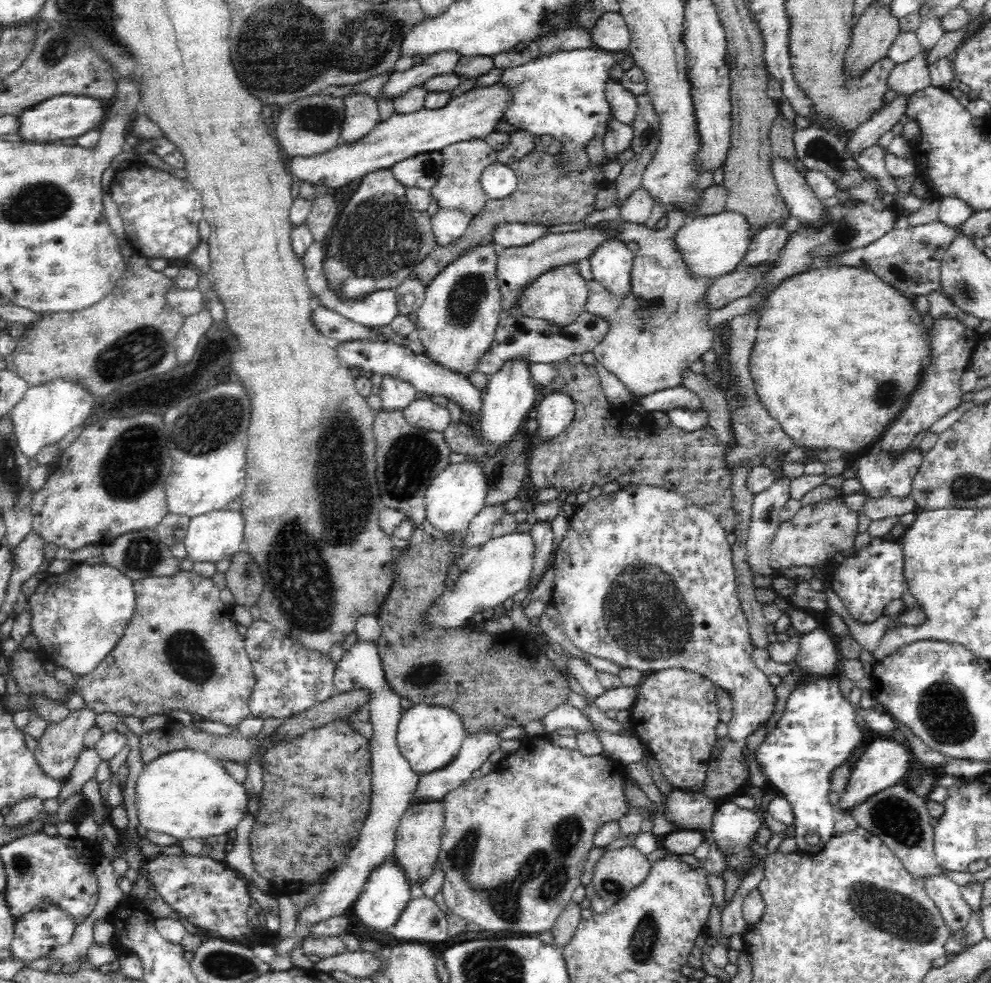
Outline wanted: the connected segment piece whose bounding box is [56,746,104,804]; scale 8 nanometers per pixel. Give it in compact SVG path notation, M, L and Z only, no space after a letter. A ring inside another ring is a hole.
M95 746L92 748L83 747L69 774L68 782L64 782L60 788L59 796L56 798L59 804L68 800L72 795L82 792L82 786L96 776L96 770L103 761Z

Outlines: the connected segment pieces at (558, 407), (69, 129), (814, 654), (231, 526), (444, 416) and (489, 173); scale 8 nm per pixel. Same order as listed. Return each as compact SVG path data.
M554 392L546 394L539 402L537 420L540 438L559 436L575 415L575 404L568 393Z
M72 94L55 96L24 110L19 117L19 135L26 142L42 144L57 142L60 138L75 139L86 131L100 128L106 116L106 109L101 100L94 97Z
M823 623L814 630L803 633L800 639L800 649L795 658L802 670L802 675L811 677L828 677L838 673L839 650L835 638Z
M216 509L189 519L188 528L182 544L186 560L196 562L212 562L218 564L222 560L231 560L237 552L245 549L244 545L244 519L241 512Z
M430 399L412 401L403 410L404 418L412 427L442 433L450 423L450 411L447 407L440 406Z
M496 161L482 173L481 185L488 199L500 200L516 190L517 178L509 165Z

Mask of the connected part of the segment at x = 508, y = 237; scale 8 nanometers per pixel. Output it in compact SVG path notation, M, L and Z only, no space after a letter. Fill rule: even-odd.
M533 223L500 224L493 233L493 242L501 248L523 247L542 238L548 232L548 225Z

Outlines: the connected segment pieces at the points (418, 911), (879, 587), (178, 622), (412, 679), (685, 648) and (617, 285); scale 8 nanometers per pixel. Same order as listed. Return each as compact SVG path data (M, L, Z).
M418 893L388 931L402 942L444 942L449 936L447 916L434 899Z
M866 546L850 562L842 562L834 576L829 576L834 592L842 599L854 620L872 624L885 614L889 602L898 600L909 590L904 577L904 555L900 546Z
M181 571L169 577L144 577L133 581L132 588L136 606L123 637L91 673L77 679L76 690L83 696L86 707L97 714L111 712L120 718L131 716L142 722L154 714L184 711L228 726L240 724L250 714L254 673L244 651L245 637L236 631L237 624L230 618L230 608L220 598L220 589L211 578L193 571Z
M464 531L446 533L444 539L409 544L397 553L394 559L393 585L376 615L382 627L381 637L376 644L378 657L386 683L401 699L408 698L414 705L424 703L457 712L467 734L475 733L476 730L499 733L509 726L523 727L527 722L544 718L550 711L558 709L558 706L569 703L568 694L574 692L568 677L570 671L566 672L569 670L567 660L570 654L565 651L555 655L550 650L541 653L534 639L526 637L526 634L515 628L511 633L484 636L484 632L480 628L474 630L473 625L472 630L468 630L466 626L462 626L460 630L441 630L429 628L425 624L425 612L446 590L444 582L448 579L449 567L461 565L462 557L472 549L463 544L464 539Z
M639 485L626 489L620 488L617 492L602 492L596 498L590 498L586 504L578 505L570 518L568 530L559 545L556 560L553 566L555 588L551 594L550 605L556 608L560 615L562 628L568 640L580 648L586 655L611 660L620 664L622 669L636 669L651 673L664 669L684 669L701 674L709 678L714 685L719 685L732 697L734 706L732 718L727 722L727 736L730 741L739 745L745 744L745 739L764 724L774 710L774 686L770 685L767 676L754 665L750 654L755 647L750 636L750 627L742 610L736 584L736 567L732 546L726 541L726 530L714 518L714 515L700 507L696 507L690 499L672 490L658 486Z
M617 238L604 240L588 256L593 279L616 297L626 296L631 289L630 270L634 253Z

